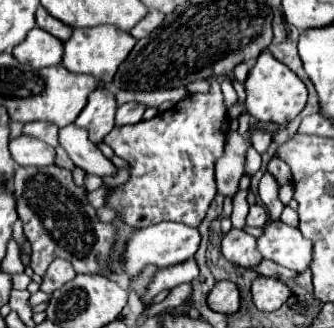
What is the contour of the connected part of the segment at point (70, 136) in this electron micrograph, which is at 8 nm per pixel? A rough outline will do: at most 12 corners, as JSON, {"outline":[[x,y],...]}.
{"outline":[[59,129],[59,145],[87,173],[105,177],[115,165],[85,129]]}

